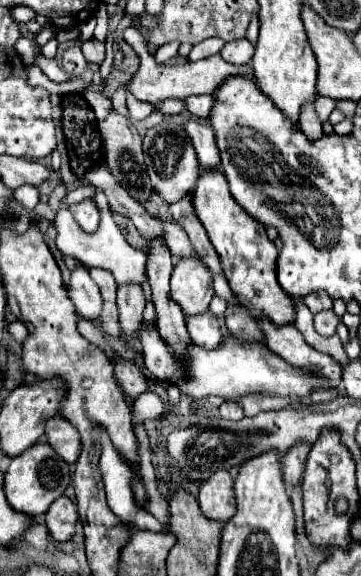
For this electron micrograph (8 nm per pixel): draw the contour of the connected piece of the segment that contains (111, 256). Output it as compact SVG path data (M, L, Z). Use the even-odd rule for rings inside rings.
M100 189L96 190L95 202L101 209L101 223L99 229L95 233L85 233L77 227L77 223L71 219L69 209L59 209L57 217L51 219L51 223L57 227L57 247L61 253L75 257L77 261L81 261L85 267L101 267L107 269L115 275L117 283L143 283L145 281L145 261L147 255L145 251L137 251L133 249L127 241L125 235L117 229L111 213L109 213L109 203L104 192Z

